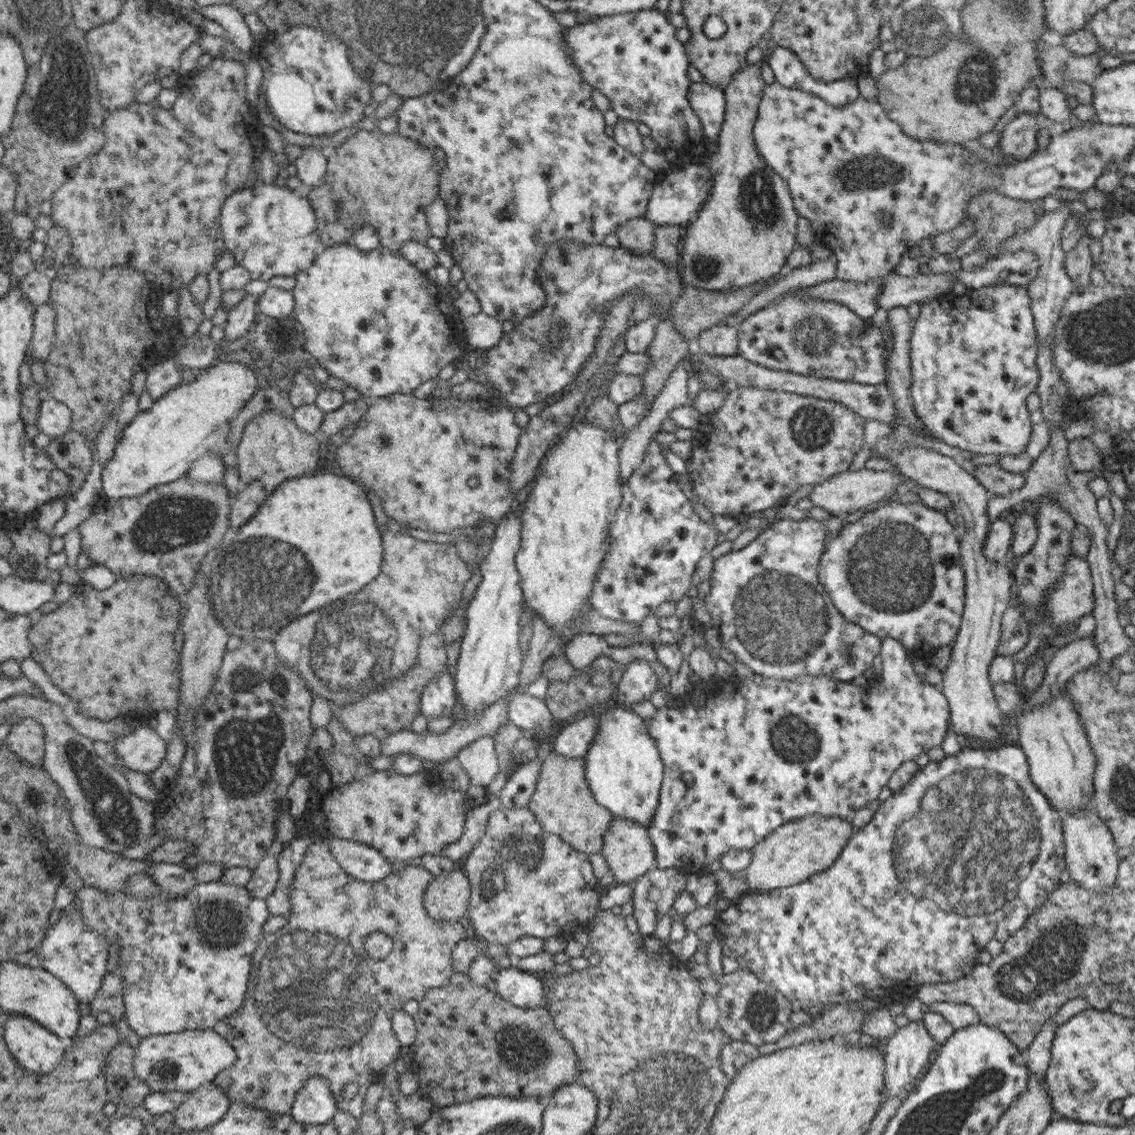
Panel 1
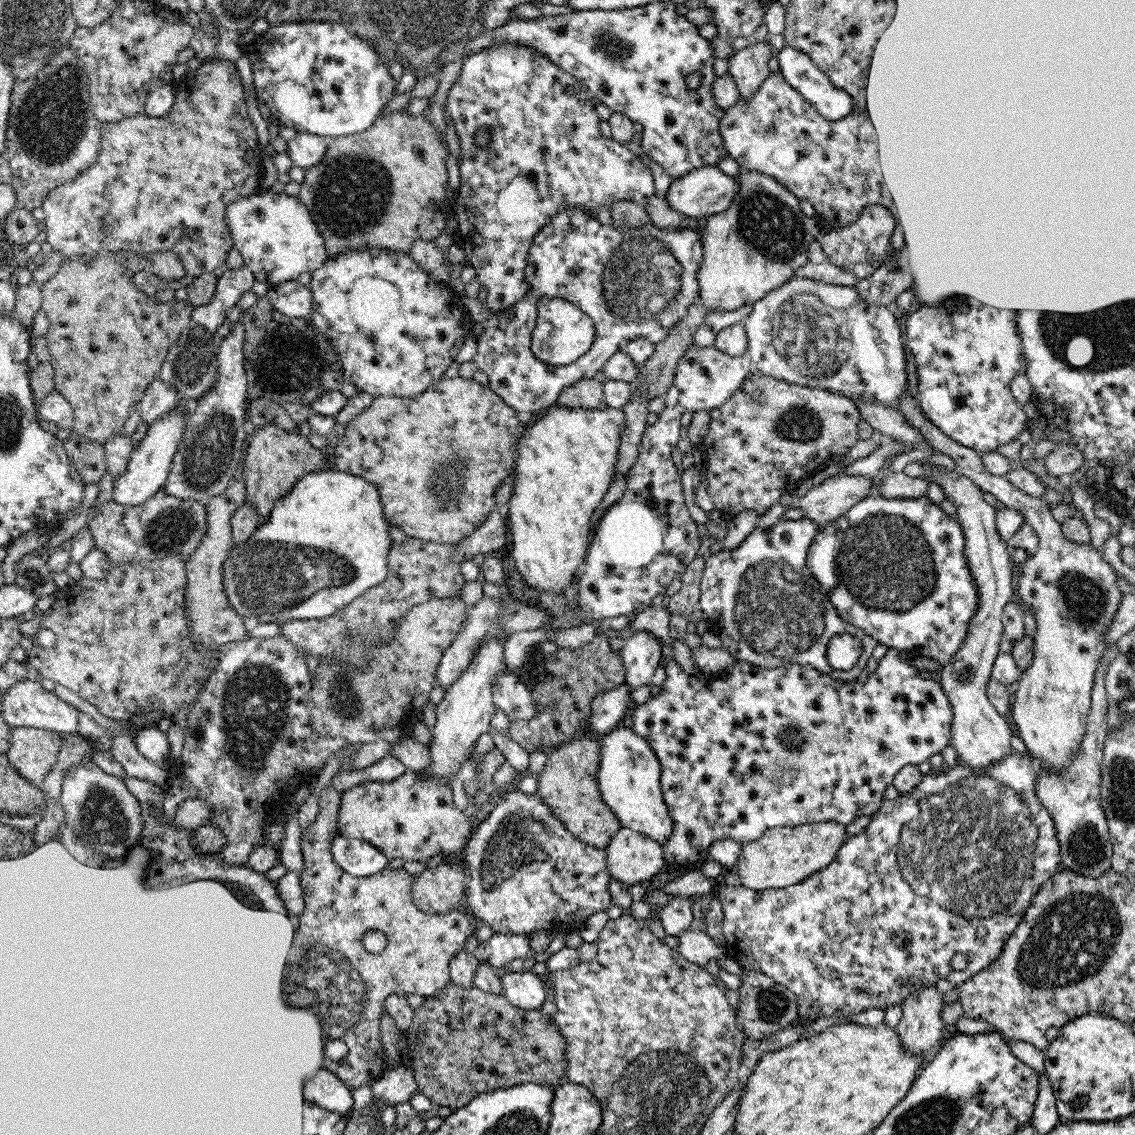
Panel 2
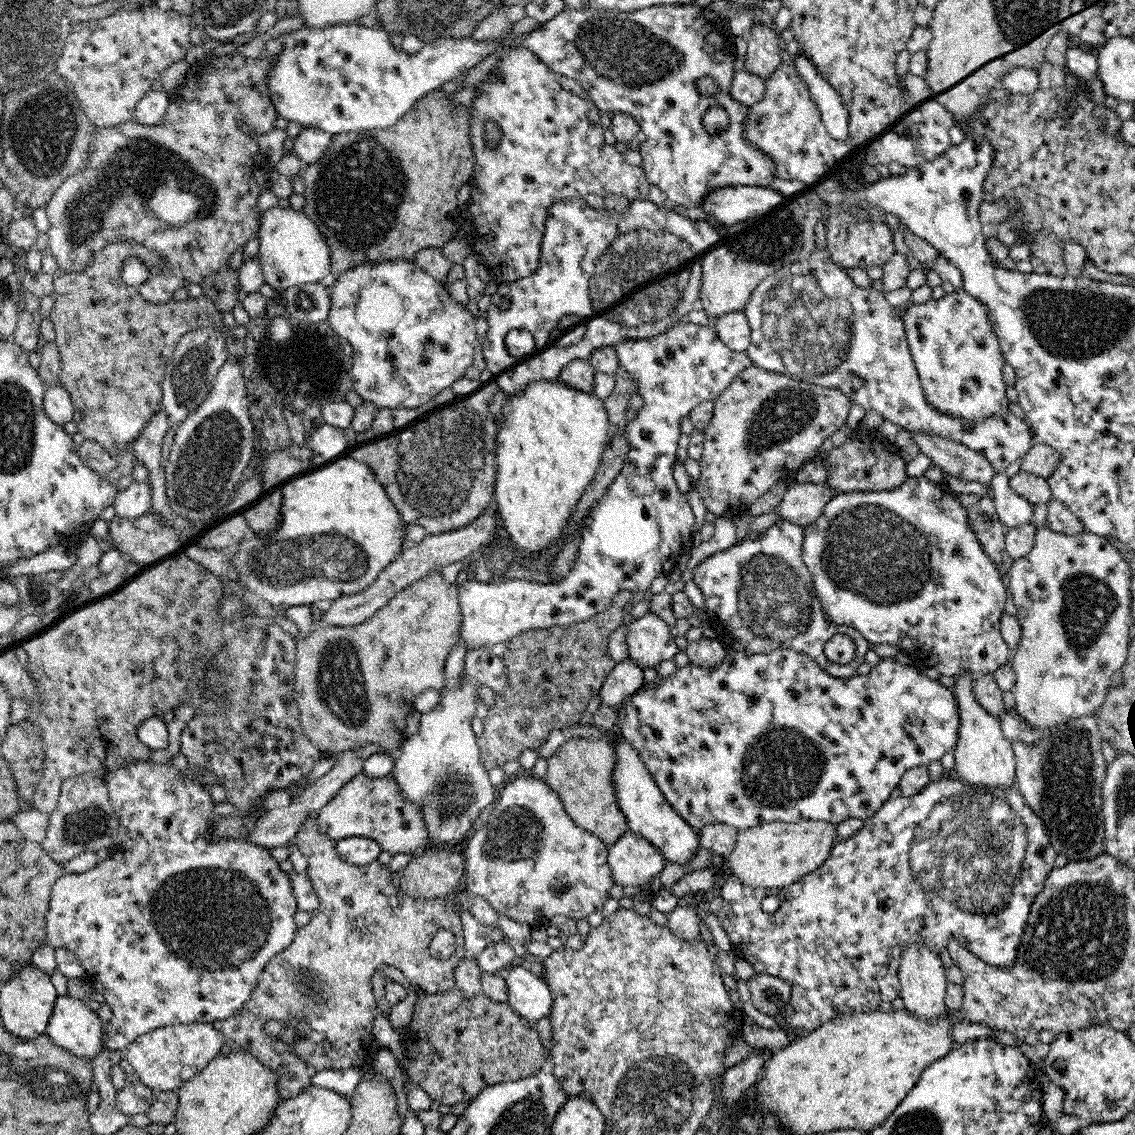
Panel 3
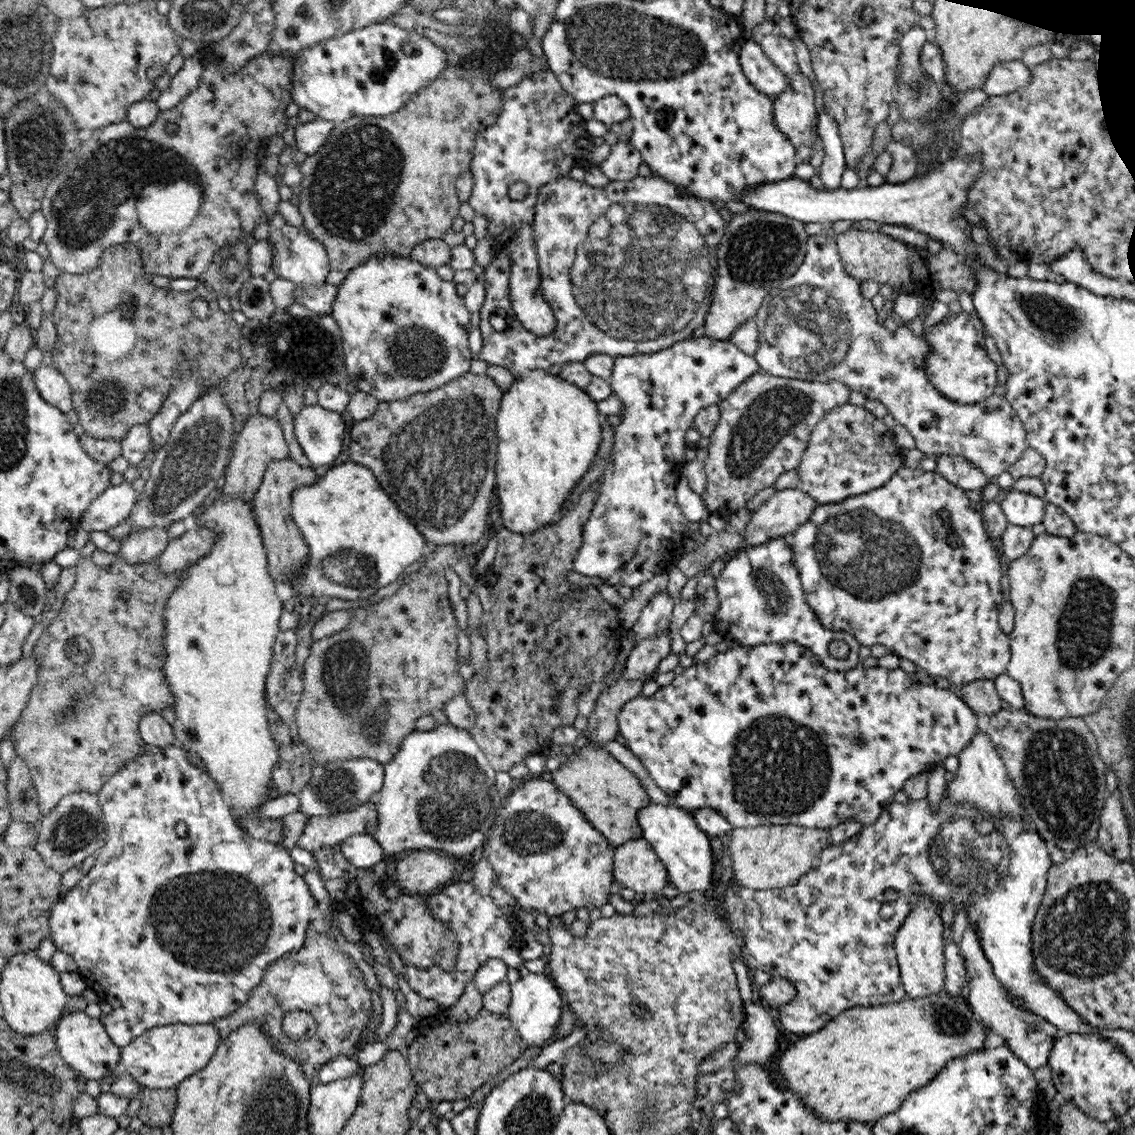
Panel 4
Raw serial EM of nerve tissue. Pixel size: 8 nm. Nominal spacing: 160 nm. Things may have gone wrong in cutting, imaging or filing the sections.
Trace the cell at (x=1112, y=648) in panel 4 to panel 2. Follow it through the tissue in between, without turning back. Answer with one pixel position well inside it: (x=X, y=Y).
(x=1075, y=596)

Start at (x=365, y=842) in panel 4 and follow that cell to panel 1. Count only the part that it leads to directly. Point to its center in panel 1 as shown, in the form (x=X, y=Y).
(x=366, y=864)

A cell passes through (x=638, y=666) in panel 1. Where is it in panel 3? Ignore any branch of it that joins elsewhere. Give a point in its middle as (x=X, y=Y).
(x=649, y=641)

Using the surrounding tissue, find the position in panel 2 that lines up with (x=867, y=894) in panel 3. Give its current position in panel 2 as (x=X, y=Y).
(x=868, y=896)

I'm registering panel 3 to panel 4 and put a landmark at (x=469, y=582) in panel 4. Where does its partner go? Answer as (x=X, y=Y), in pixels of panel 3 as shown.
(x=464, y=574)

